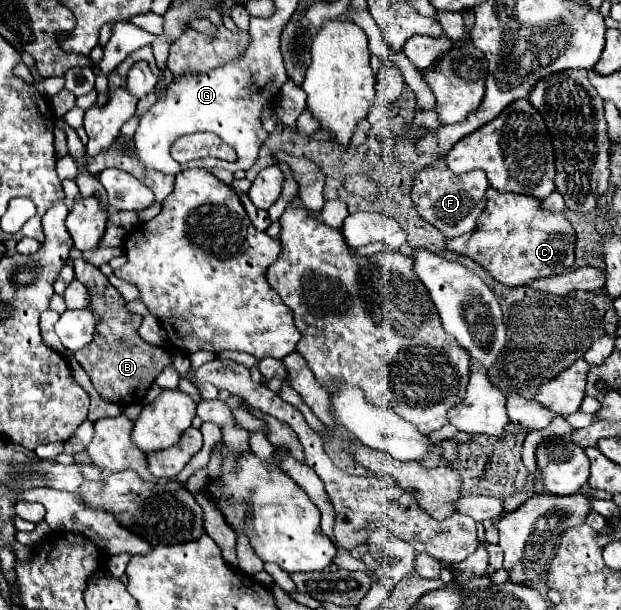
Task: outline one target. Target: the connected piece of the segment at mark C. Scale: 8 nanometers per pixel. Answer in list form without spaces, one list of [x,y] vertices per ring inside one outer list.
[[[489,188],[487,206],[477,218],[477,226],[471,232],[471,236],[467,238],[467,234],[463,234],[457,238],[449,238],[445,246],[447,250],[469,256],[473,262],[481,264],[497,282],[505,286],[523,286],[529,280],[537,280],[553,274],[567,274],[575,262],[575,242],[577,242],[575,230],[563,212],[543,210],[541,200],[535,196],[525,196],[515,192],[497,192],[495,188]]]

